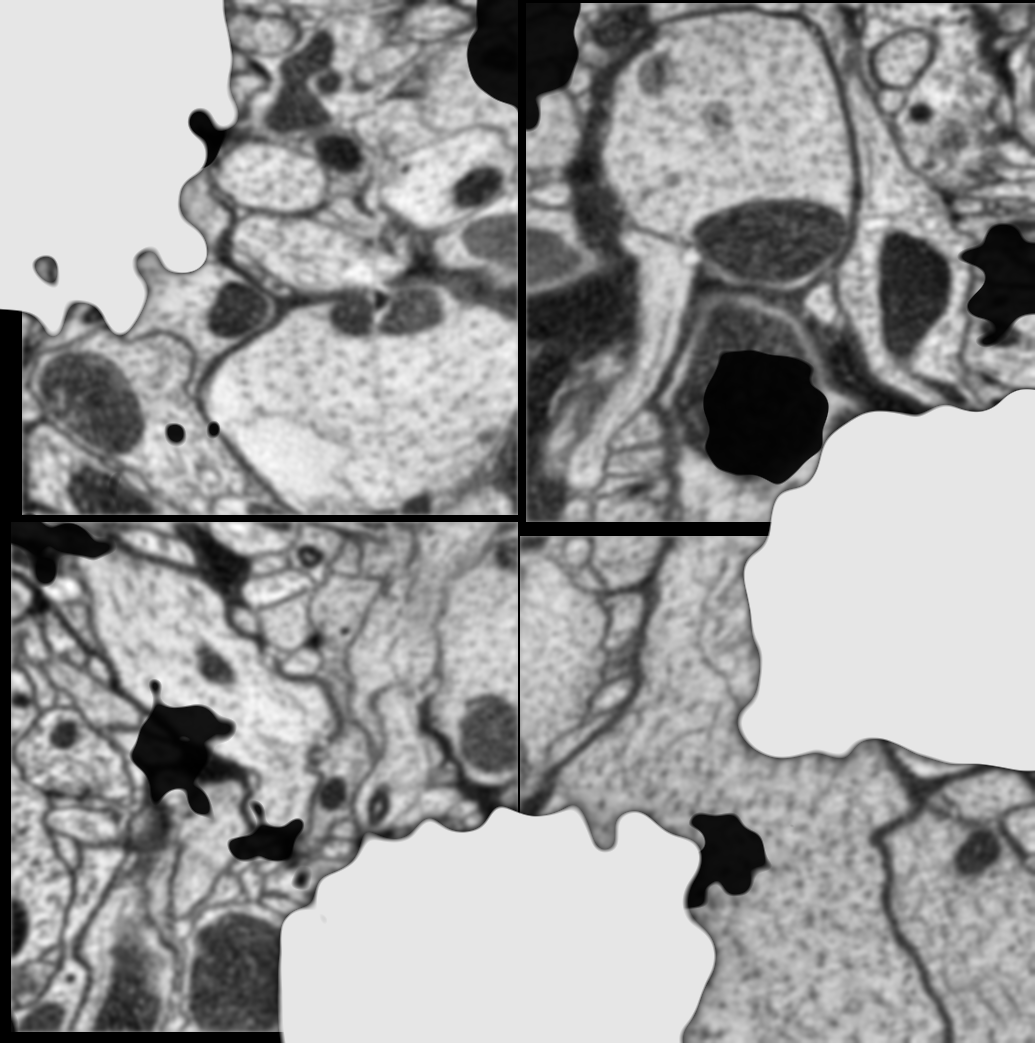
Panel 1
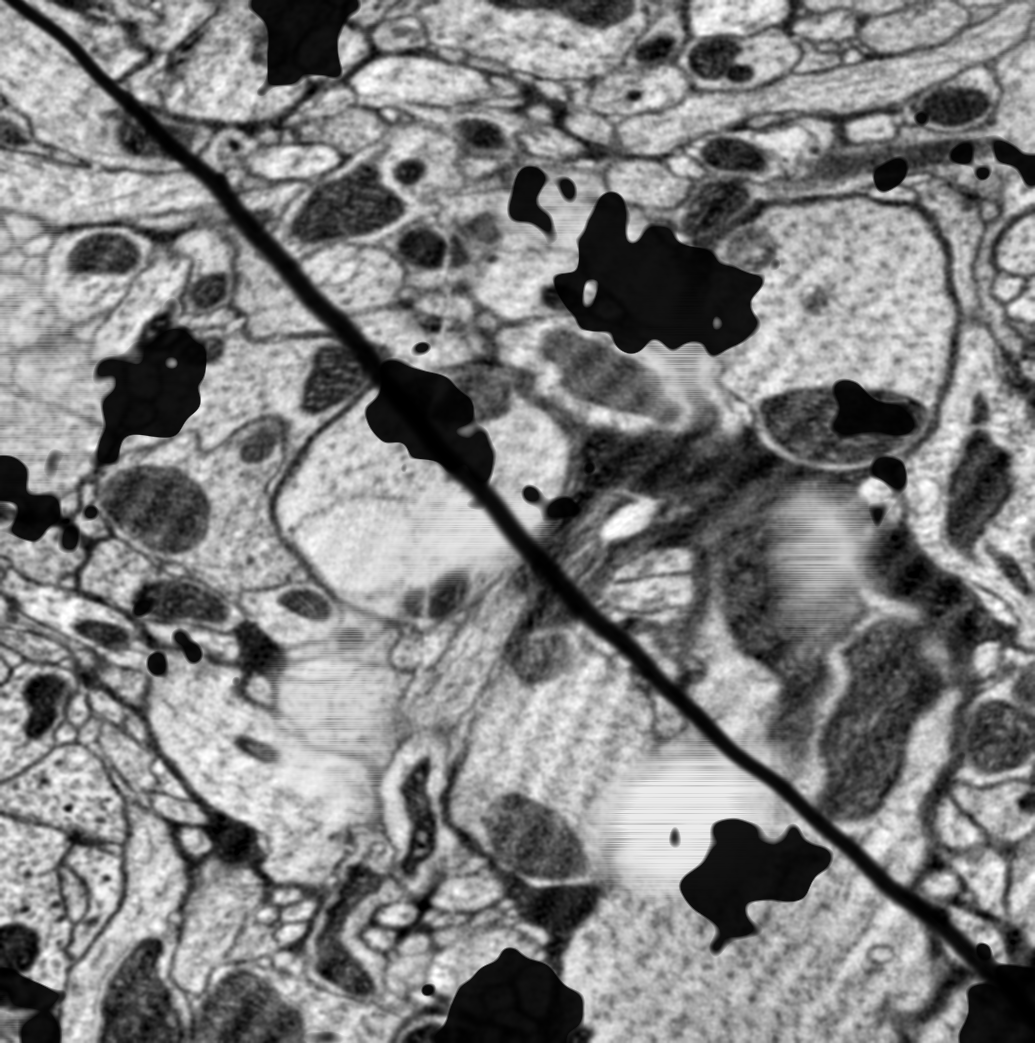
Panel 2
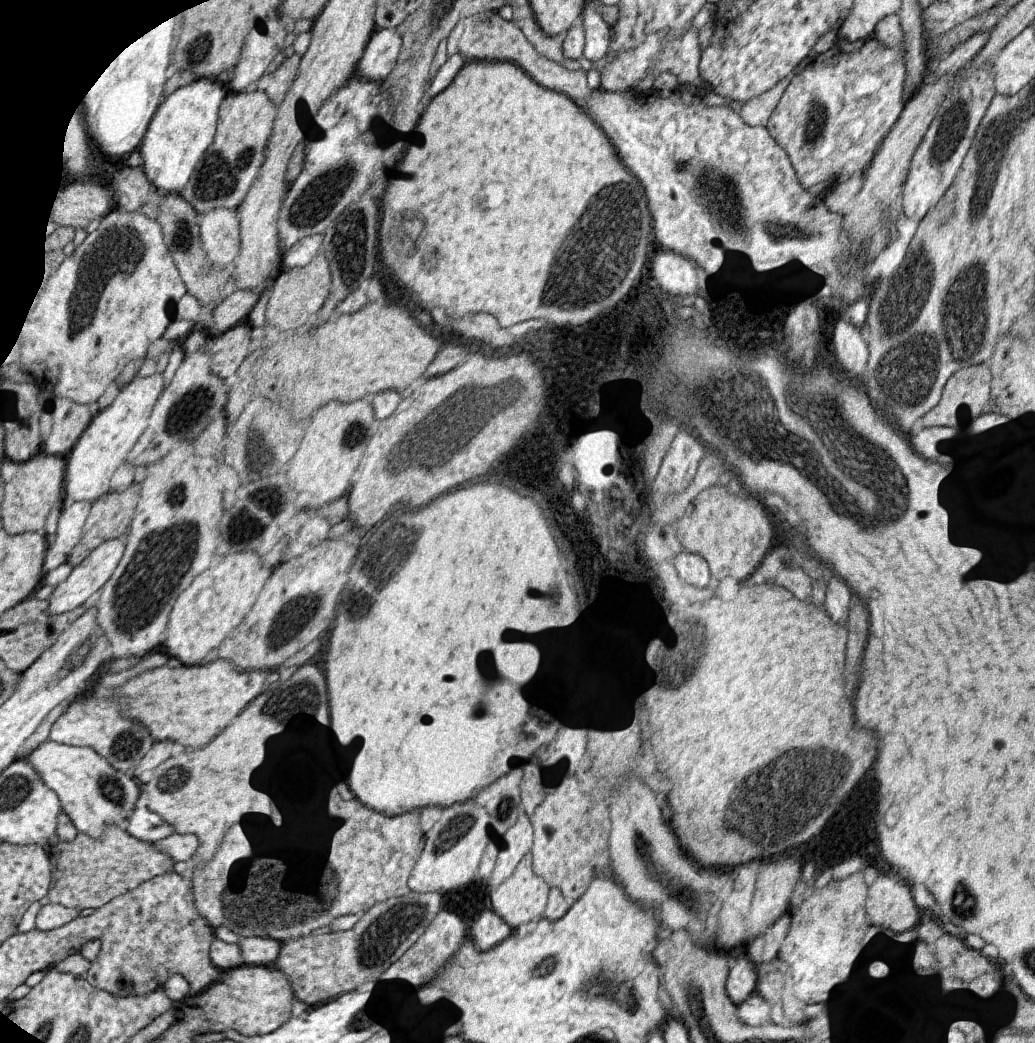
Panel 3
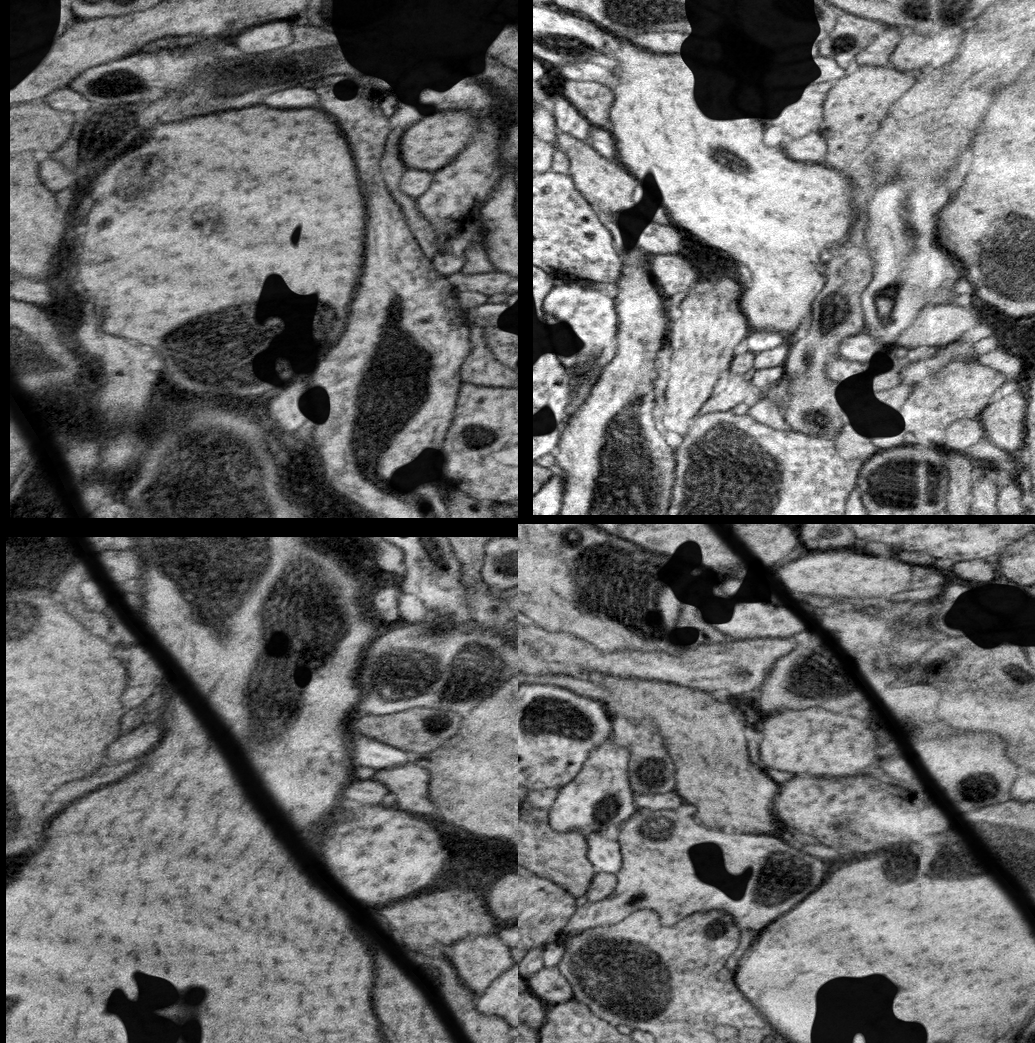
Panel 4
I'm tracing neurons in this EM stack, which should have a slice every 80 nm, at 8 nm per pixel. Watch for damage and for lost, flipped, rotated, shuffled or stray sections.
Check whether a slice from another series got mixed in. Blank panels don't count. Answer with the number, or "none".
none

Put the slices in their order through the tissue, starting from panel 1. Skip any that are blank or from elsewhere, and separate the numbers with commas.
1, 4, 2, 3

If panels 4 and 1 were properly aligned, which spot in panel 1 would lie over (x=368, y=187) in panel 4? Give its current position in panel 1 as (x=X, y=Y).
(x=857, y=101)

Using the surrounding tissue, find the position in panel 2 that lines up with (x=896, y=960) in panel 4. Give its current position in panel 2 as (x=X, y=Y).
(x=433, y=471)

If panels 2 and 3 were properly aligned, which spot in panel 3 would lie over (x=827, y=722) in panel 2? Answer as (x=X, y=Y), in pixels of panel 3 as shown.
(x=832, y=468)

